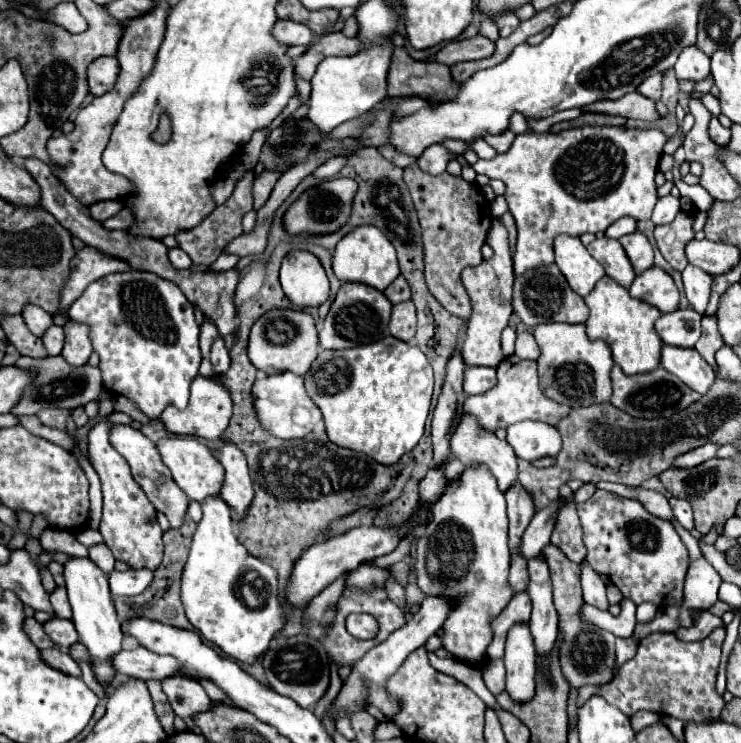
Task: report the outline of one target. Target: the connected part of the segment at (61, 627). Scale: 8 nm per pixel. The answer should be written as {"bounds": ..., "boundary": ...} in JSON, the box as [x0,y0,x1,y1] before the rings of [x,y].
{"bounds":[43,618,79,646],"boundary":[[[53,618],[49,622],[43,624],[45,632],[51,636],[51,640],[55,644],[61,644],[61,646],[73,646],[79,642],[79,634],[73,626],[71,620],[59,620],[59,618]]]}

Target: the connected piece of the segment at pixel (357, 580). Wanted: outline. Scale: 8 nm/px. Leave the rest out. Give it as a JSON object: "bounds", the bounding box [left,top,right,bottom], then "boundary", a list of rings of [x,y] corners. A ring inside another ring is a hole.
{"bounds":[347,564,389,588],"boundary":[[[361,564],[357,570],[349,572],[347,586],[359,586],[359,588],[375,588],[385,586],[385,580],[389,578],[389,570],[381,570],[369,564]]]}

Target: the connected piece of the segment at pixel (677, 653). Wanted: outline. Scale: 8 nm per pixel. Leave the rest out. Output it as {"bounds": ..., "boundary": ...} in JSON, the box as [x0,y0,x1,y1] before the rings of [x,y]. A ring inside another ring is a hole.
{"bounds":[597,628,725,722],"boundary":[[[715,628],[701,642],[681,642],[671,632],[655,632],[639,642],[635,658],[627,660],[611,684],[601,686],[597,696],[615,704],[623,714],[633,716],[637,710],[673,716],[685,722],[705,722],[719,718],[725,702],[715,692],[715,678],[721,660],[725,628]]]}

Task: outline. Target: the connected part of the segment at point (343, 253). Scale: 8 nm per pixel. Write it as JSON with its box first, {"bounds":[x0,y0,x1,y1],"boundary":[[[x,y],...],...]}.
{"bounds":[333,226,399,290],"boundary":[[[357,226],[353,232],[343,236],[335,246],[333,272],[341,282],[361,282],[377,290],[385,290],[397,276],[399,264],[395,248],[389,244],[387,236],[375,226]]]}

